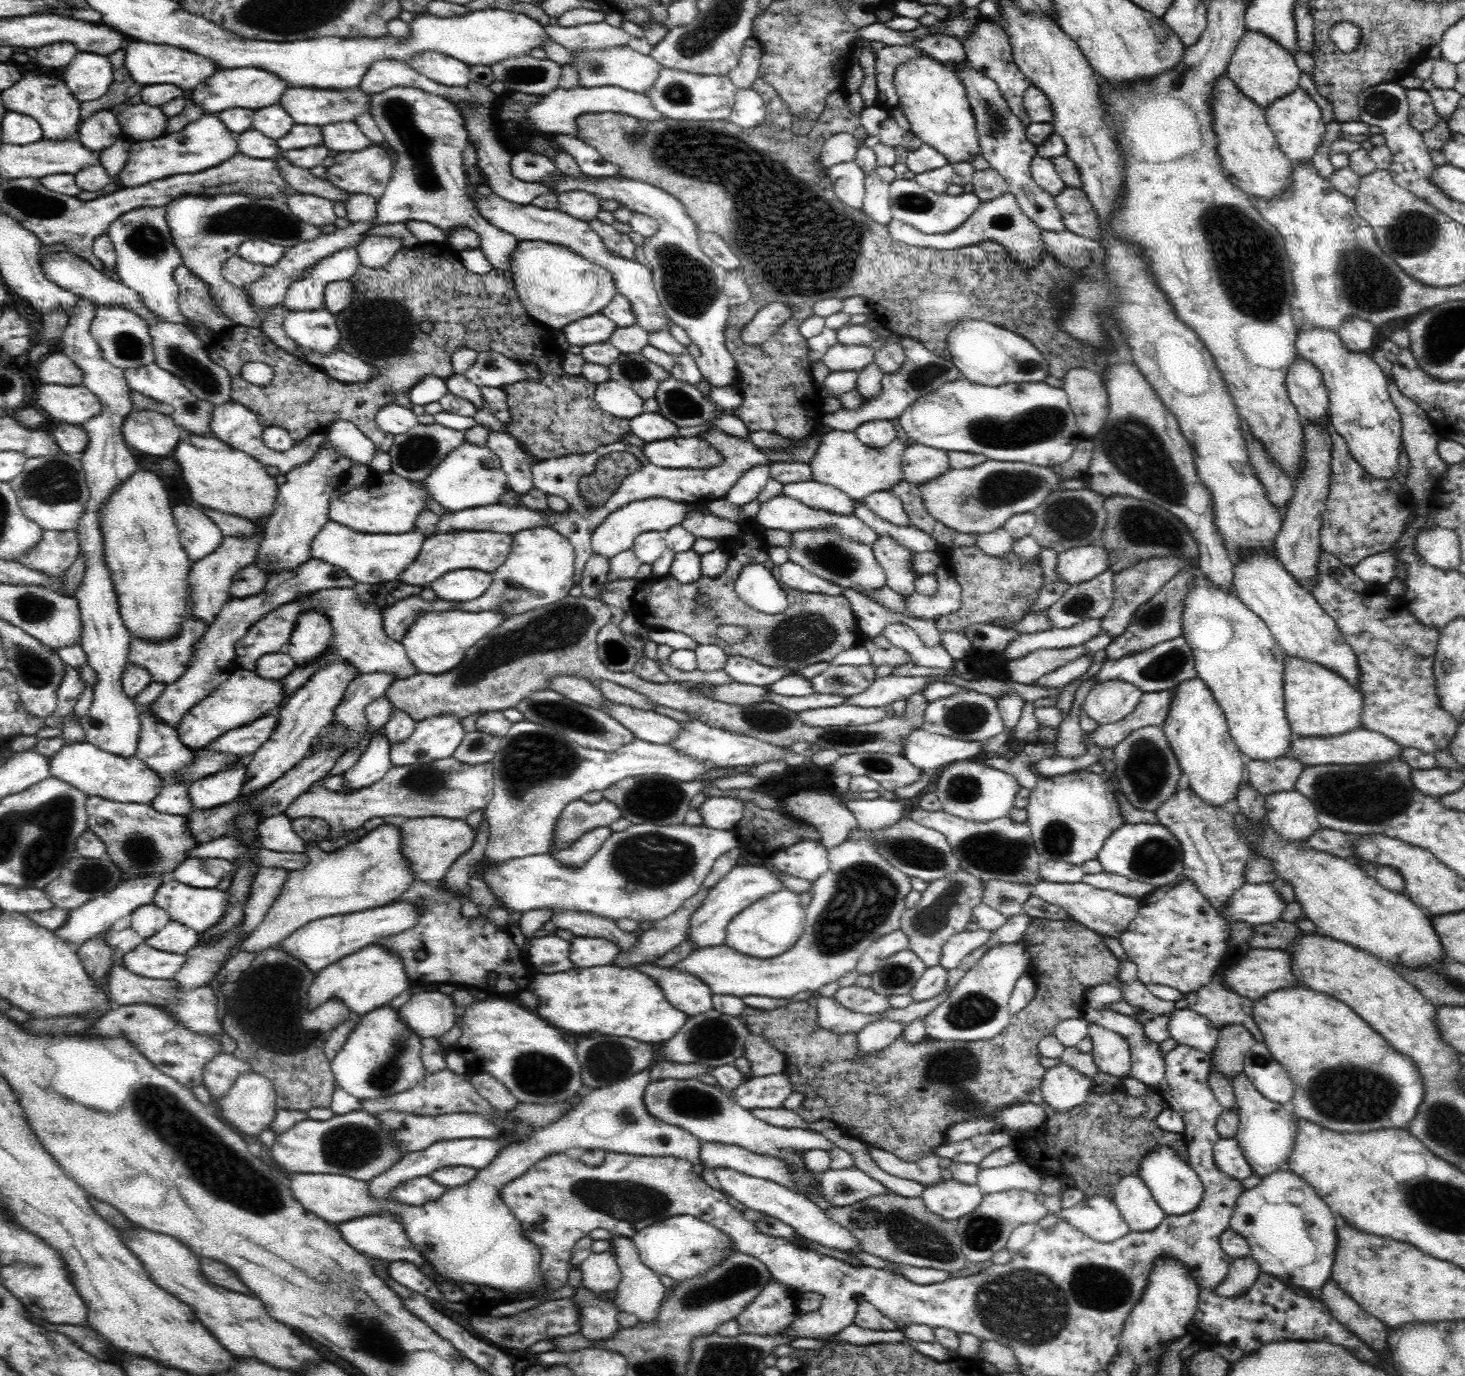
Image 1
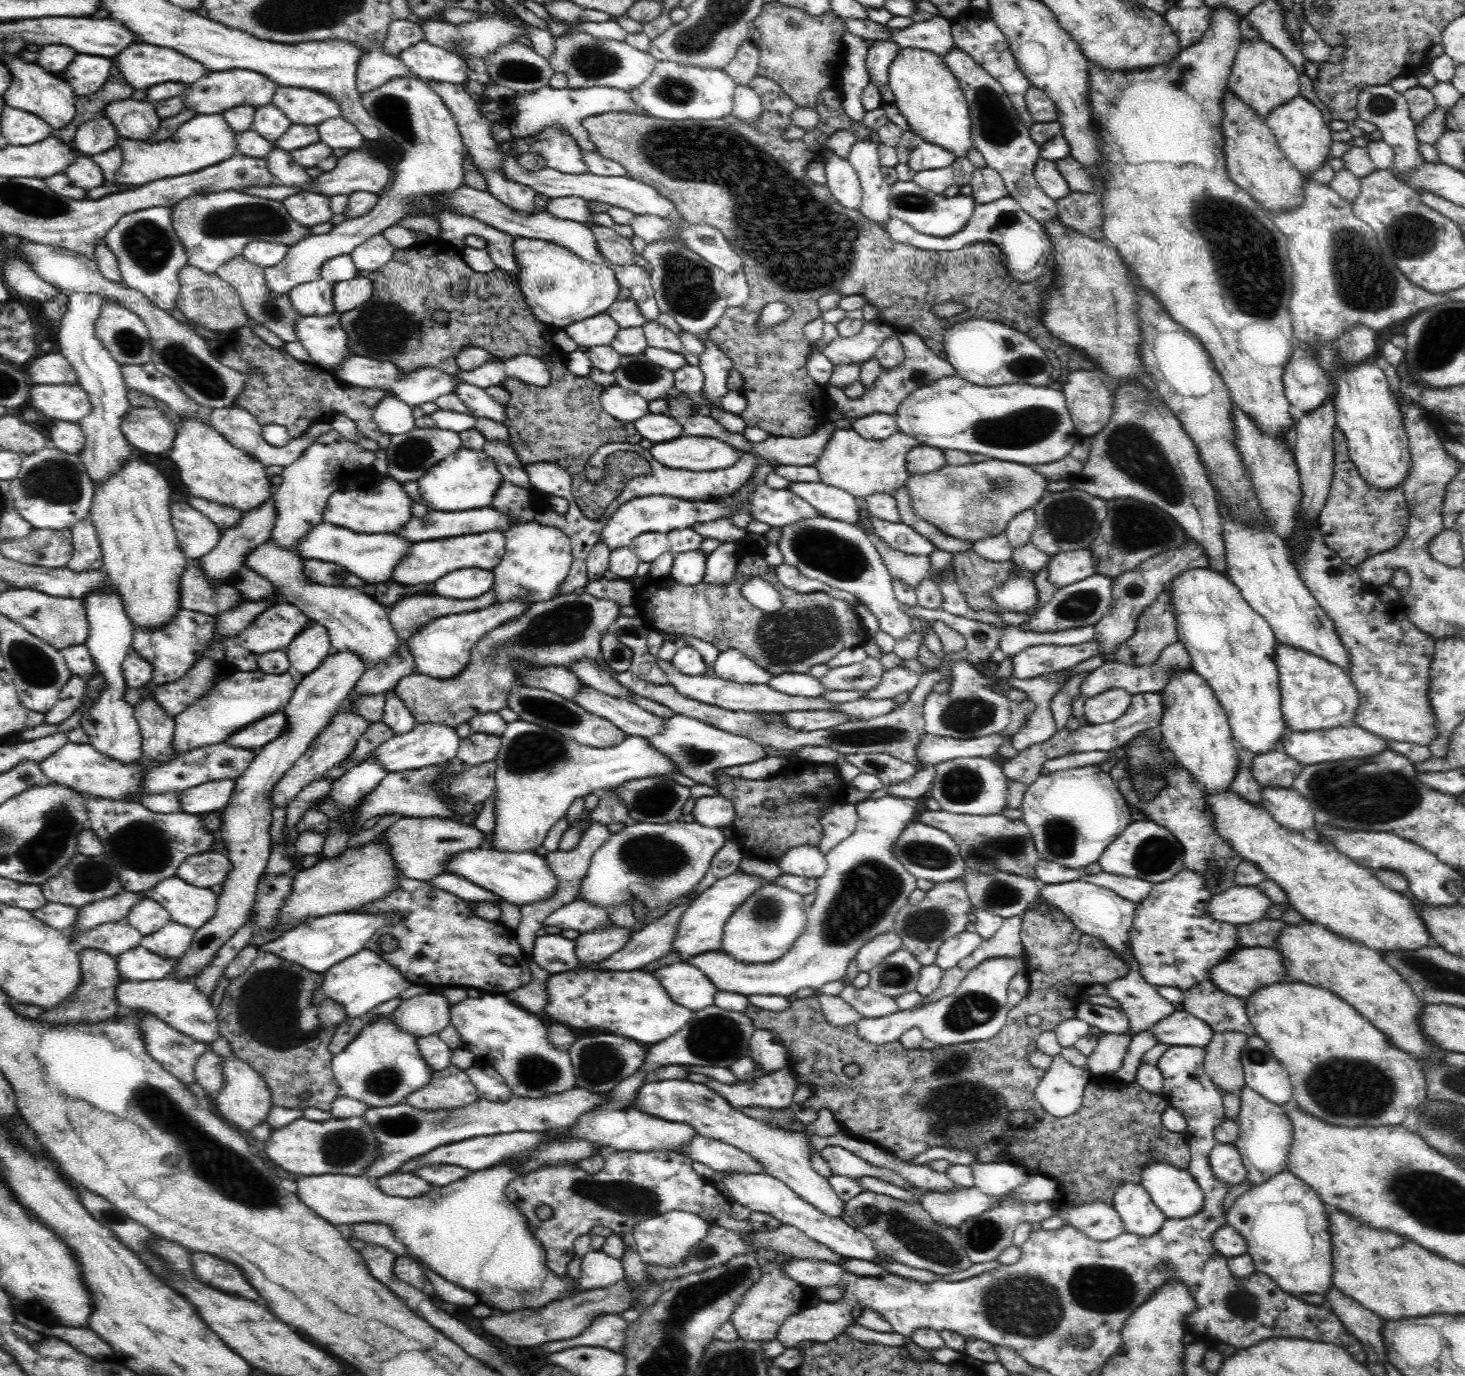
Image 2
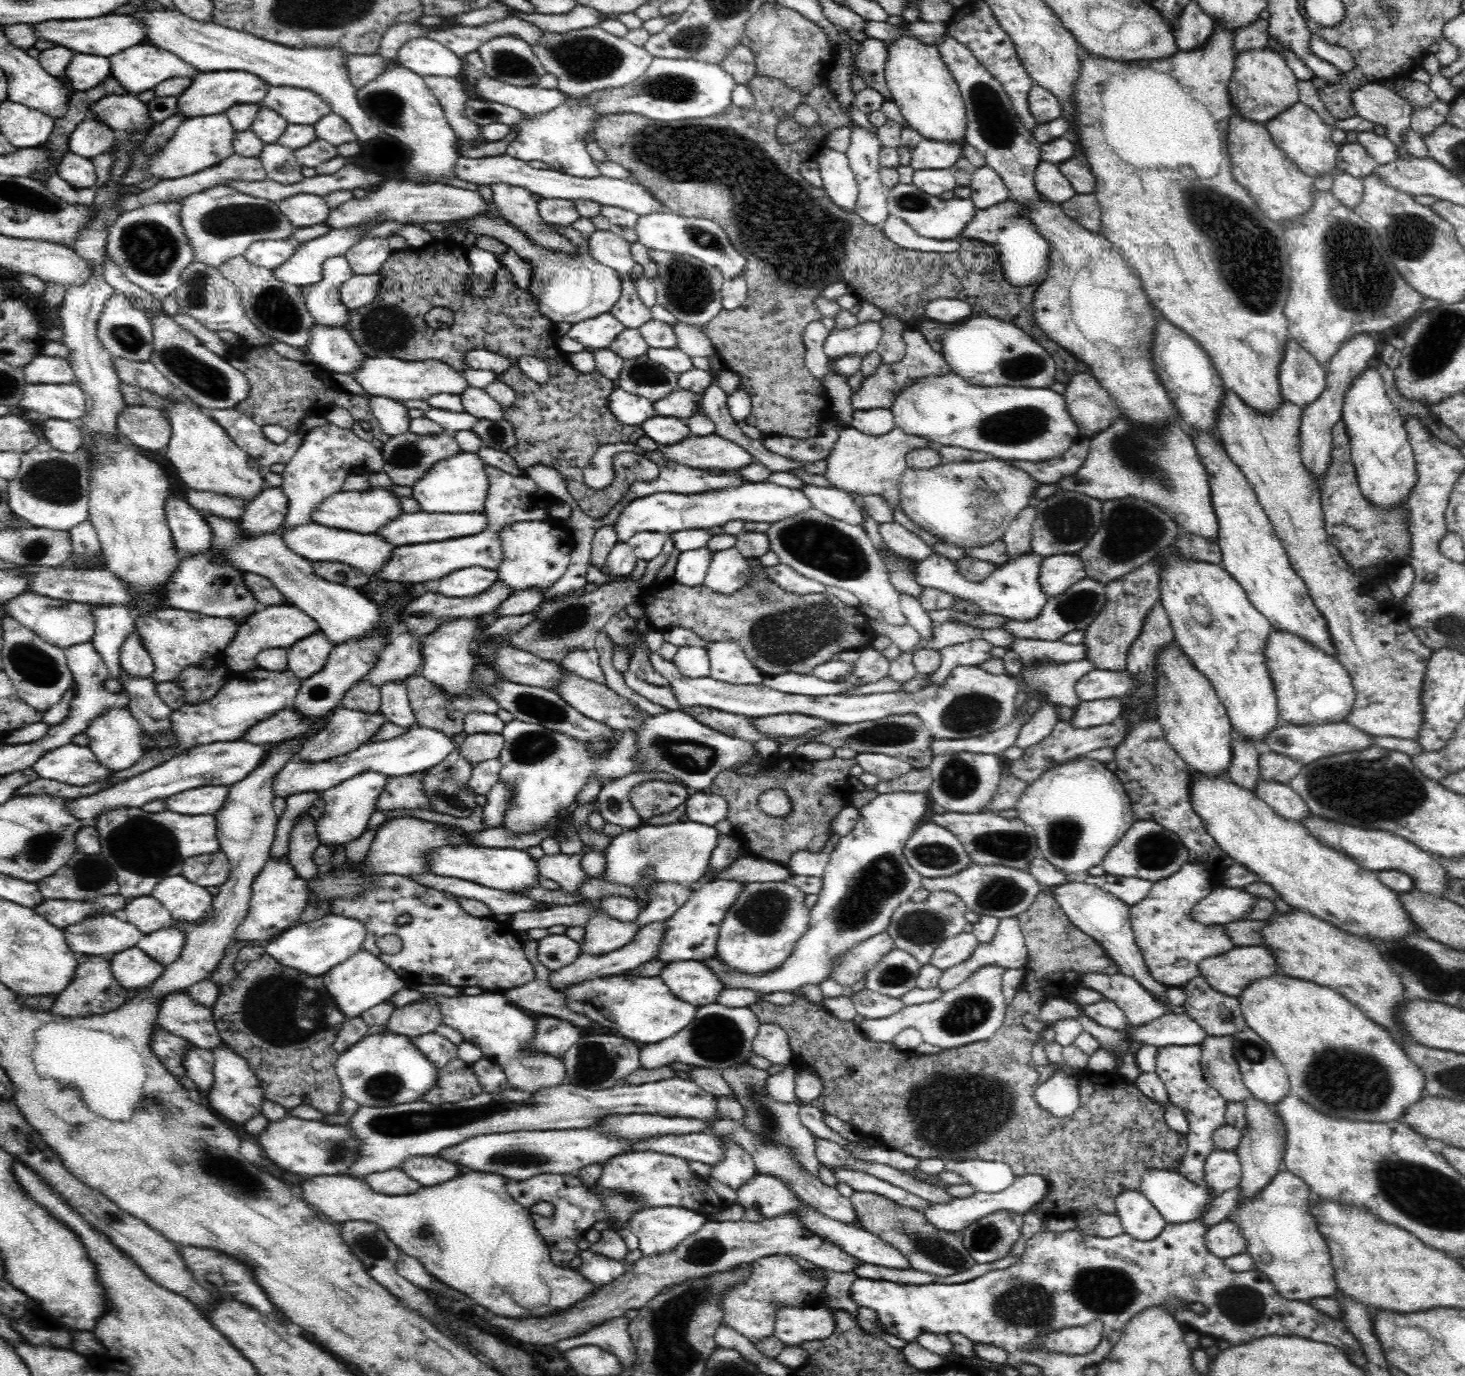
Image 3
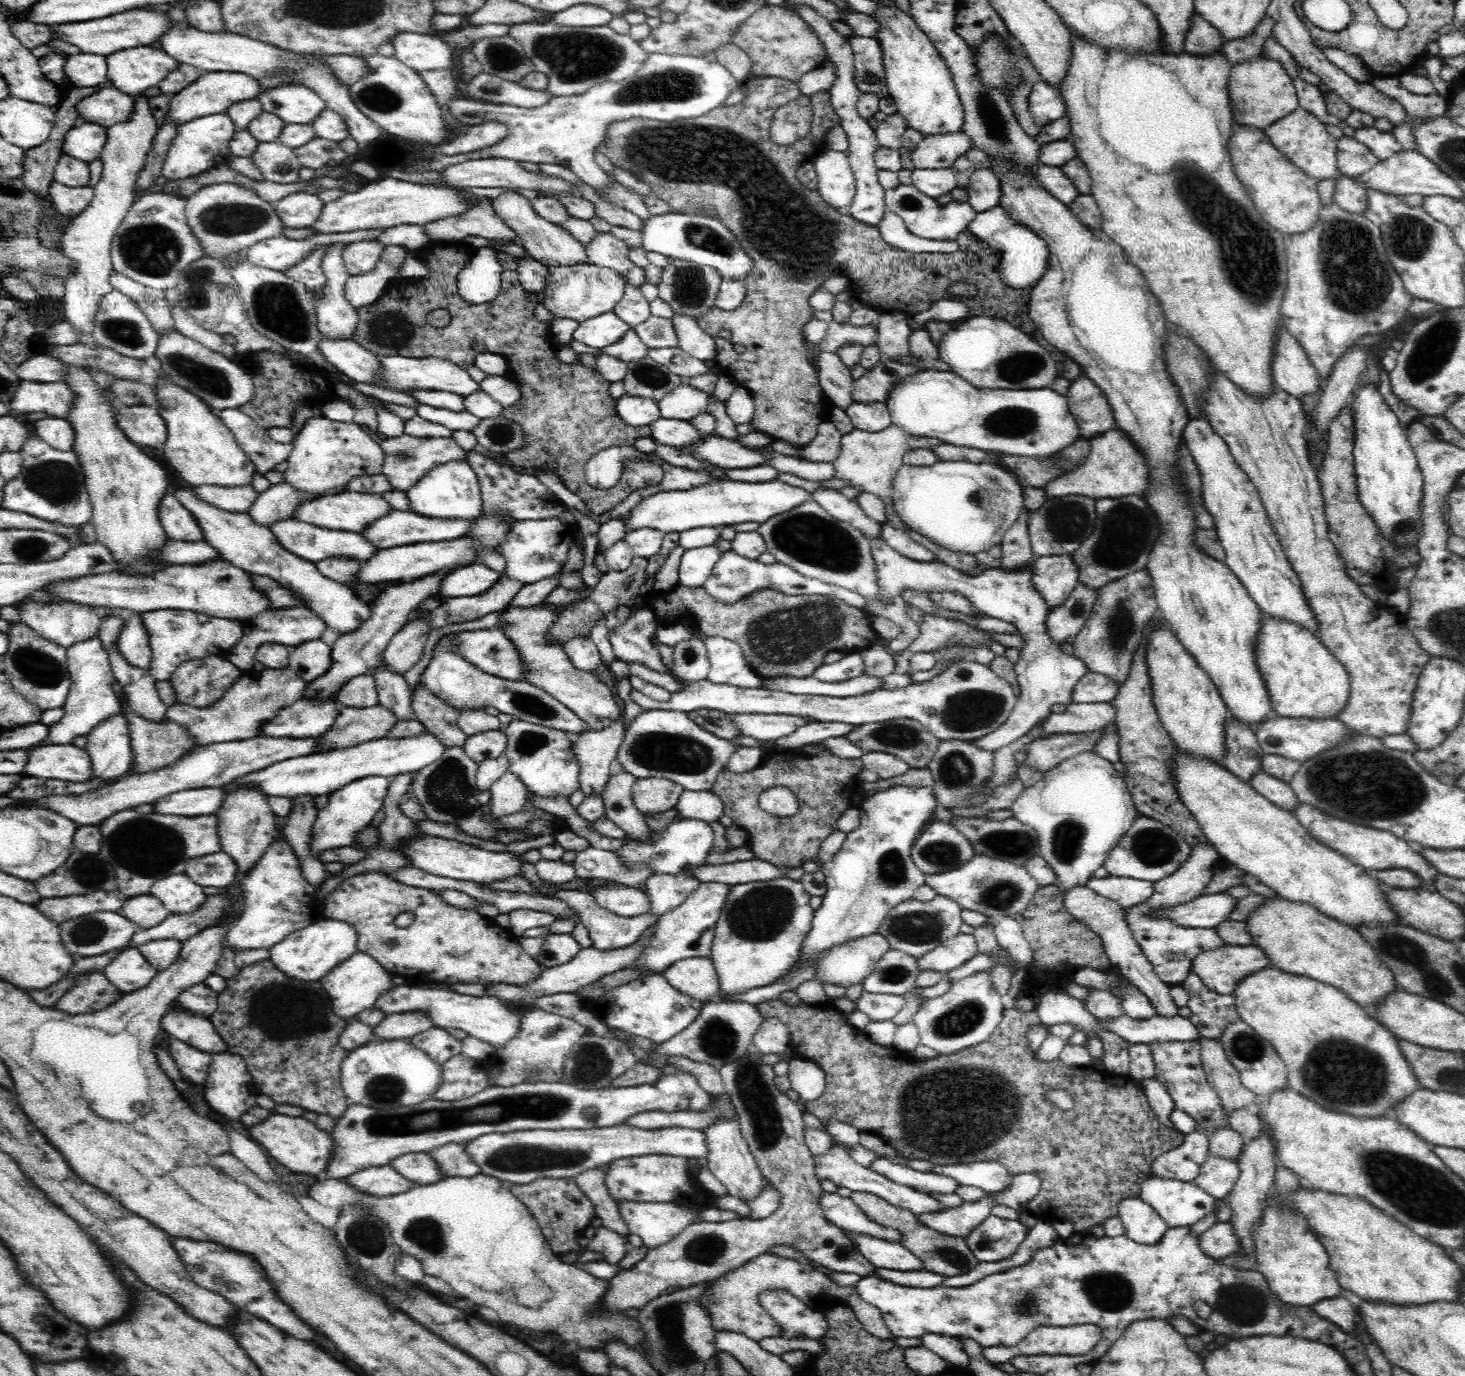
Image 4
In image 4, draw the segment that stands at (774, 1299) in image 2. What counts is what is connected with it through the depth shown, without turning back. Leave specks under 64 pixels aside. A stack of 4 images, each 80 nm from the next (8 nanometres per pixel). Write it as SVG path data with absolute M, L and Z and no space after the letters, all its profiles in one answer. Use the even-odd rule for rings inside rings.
M774 1253L762 1254L743 1264L740 1268L727 1272L713 1281L713 1285L705 1292L700 1305L710 1311L715 1331L729 1331L745 1335L757 1343L762 1338L781 1336L782 1330L775 1320L762 1307L759 1296L763 1292L782 1290L789 1292L804 1305L814 1311L824 1312L829 1307L844 1303L851 1309L863 1329L881 1339L890 1339L892 1335L883 1322L882 1314L858 1297L854 1287L838 1287L826 1275L818 1272L810 1265L797 1263L792 1258L782 1257Z

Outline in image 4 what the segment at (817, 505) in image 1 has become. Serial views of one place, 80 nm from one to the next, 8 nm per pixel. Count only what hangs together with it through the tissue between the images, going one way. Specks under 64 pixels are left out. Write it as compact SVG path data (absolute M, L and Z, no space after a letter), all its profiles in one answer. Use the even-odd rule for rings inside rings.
M819 488L810 493L810 496L830 516L851 524L854 528L863 532L866 538L872 539L880 536L881 524L872 520L856 501L848 499L840 491Z

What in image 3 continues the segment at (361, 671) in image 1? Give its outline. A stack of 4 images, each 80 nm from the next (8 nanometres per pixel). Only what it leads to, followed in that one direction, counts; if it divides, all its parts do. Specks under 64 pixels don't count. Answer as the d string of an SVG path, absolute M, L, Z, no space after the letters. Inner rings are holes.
M210 513L202 515L212 529L212 548L225 550L231 564L241 571L252 572L271 580L272 584L284 595L287 604L299 608L304 614L310 616L334 647L346 644L348 641L359 641L378 633L382 633L384 647L391 643L391 638L397 629L396 627L390 630L387 630L388 627L380 629L380 622L384 620L381 606L362 594L358 588L320 579L312 572L310 561L292 552L279 532L257 537L244 537L242 533L238 533L236 521L220 519Z

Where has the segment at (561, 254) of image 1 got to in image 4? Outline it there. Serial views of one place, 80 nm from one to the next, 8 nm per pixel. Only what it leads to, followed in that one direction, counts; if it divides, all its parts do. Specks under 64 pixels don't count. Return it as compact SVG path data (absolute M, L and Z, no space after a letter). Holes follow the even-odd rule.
M480 197L476 206L460 216L451 216L423 225L425 233L431 238L432 243L458 243L462 242L466 236L480 236L480 238L486 238L486 240L500 239L523 247L521 238L495 213L491 202L492 198ZM594 263L572 264L572 266L547 266L548 278L542 292L538 292L540 304L550 311L552 318L576 320L577 323L614 310L620 302L626 278L610 268L596 266Z

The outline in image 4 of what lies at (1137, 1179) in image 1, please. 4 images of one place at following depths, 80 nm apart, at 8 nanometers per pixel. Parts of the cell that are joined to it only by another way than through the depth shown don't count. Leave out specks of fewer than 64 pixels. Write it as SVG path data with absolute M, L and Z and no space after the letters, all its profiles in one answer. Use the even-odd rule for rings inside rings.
M1126 1196L1118 1202L1118 1216L1124 1225L1125 1235L1138 1244L1156 1244L1167 1230L1161 1216L1140 1196Z

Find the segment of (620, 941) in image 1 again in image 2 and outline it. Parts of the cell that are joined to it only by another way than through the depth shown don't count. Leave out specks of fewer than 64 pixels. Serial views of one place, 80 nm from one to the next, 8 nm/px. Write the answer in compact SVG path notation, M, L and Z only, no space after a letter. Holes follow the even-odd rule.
M572 901L570 904L565 904L544 920L544 926L558 926L561 930L577 930L578 934L611 927L612 924L604 909L586 901Z

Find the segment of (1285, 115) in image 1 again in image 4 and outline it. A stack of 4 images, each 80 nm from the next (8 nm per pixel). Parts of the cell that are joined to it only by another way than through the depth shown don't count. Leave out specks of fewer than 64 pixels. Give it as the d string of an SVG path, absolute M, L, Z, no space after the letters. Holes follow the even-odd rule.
M1298 106L1290 114L1272 122L1268 128L1264 128L1267 136L1282 154L1285 154L1294 165L1308 176L1317 181L1326 178L1338 178L1341 176L1337 161L1337 142L1326 129L1326 125L1320 122L1314 114Z

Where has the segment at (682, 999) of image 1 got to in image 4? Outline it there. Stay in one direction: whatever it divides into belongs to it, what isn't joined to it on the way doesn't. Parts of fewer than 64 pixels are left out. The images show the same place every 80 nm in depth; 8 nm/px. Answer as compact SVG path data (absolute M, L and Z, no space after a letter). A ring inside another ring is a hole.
M688 958L680 960L662 972L662 976L678 992L700 1004L719 1000L720 981L712 960Z

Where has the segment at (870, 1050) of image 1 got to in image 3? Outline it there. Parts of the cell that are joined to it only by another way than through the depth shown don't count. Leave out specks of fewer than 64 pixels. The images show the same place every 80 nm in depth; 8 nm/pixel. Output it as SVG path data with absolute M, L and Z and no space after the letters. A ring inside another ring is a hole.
M988 964L972 972L955 989L942 993L936 1000L924 1004L903 1007L900 1012L886 1018L862 1019L857 1023L860 1032L869 1041L893 1042L894 1037L905 1028L921 1032L923 1041L948 1050L964 1044L988 1040L1001 1026L1008 1007L1003 993L1005 967Z

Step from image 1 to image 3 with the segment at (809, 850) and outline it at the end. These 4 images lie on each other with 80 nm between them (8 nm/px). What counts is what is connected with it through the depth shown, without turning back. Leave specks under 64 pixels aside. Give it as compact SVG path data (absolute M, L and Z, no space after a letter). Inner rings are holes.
M831 836L826 844L826 848L820 853L808 853L808 851L798 850L789 857L786 868L790 874L796 876L814 876L822 878L823 872L829 862L829 853L838 843L837 836Z

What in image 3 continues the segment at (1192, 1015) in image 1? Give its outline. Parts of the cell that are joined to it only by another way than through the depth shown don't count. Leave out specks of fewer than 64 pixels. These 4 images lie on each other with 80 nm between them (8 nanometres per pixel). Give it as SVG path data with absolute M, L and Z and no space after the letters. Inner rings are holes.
M1169 1012L1139 1027L1127 1024L1124 1033L1126 1031L1129 1032L1130 1040L1157 1047L1201 1045L1207 1037L1206 1031L1186 1012Z

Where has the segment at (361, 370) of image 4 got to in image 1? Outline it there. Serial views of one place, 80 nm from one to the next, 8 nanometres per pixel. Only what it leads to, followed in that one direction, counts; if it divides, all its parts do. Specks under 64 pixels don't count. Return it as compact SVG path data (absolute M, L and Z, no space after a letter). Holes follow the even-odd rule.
M326 308L289 310L283 322L283 329L298 347L320 355L333 352L340 341L334 315Z

